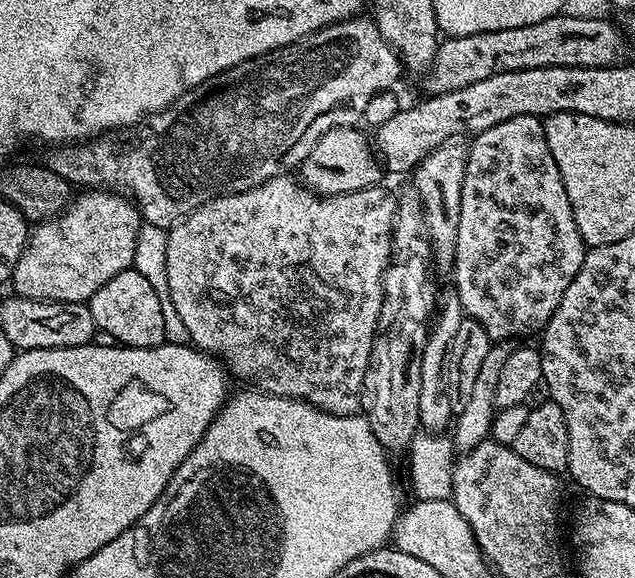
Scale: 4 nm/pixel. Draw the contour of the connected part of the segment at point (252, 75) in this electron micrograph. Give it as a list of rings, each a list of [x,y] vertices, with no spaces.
[[[363,18],[343,19],[339,23],[331,23],[303,39],[298,39],[296,43],[291,43],[288,47],[270,51],[268,55],[259,55],[256,59],[250,59],[241,65],[225,69],[221,73],[209,77],[201,85],[189,88],[176,103],[172,103],[165,110],[150,116],[149,124],[151,123],[151,129],[154,135],[157,136],[155,139],[156,150],[153,153],[153,161],[151,163],[152,169],[149,168],[149,163],[141,151],[131,151],[129,149],[125,151],[121,149],[109,150],[102,149],[99,145],[93,149],[84,149],[86,146],[81,143],[54,148],[52,150],[54,152],[48,159],[45,159],[45,165],[72,186],[78,187],[79,185],[80,187],[78,188],[92,190],[119,190],[122,194],[132,199],[132,202],[135,203],[139,210],[140,218],[146,224],[170,229],[183,220],[185,216],[191,214],[192,211],[196,211],[202,203],[208,203],[210,199],[216,199],[219,195],[232,195],[233,193],[248,191],[265,181],[269,181],[273,177],[290,172],[292,168],[303,162],[303,158],[311,152],[311,144],[316,143],[322,135],[329,133],[335,127],[356,126],[363,119],[363,114],[371,98],[377,93],[392,90],[396,86],[394,83],[398,81],[399,74],[404,74],[405,71],[400,57],[385,41],[385,37],[379,32],[374,18]]]

